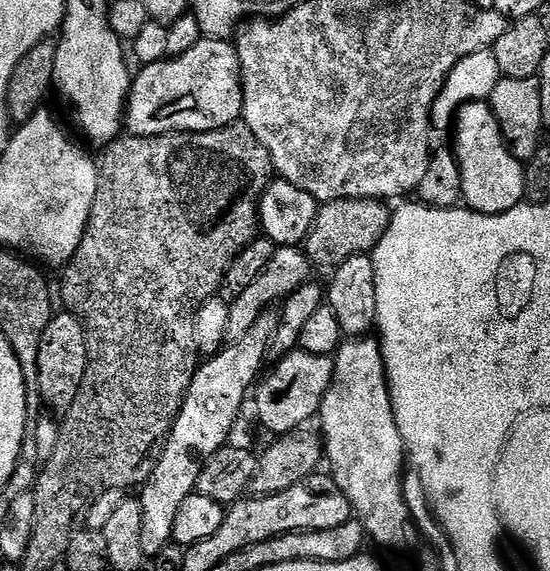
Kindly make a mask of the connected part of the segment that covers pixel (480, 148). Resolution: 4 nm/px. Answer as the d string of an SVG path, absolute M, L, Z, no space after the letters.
M489 101L463 102L458 107L452 123L453 134L452 153L460 164L462 202L478 214L503 214L512 208L523 205L526 197L526 171L523 163L519 162L516 156L512 156L512 152L506 146L506 141L502 139L500 126L496 116L490 111Z

